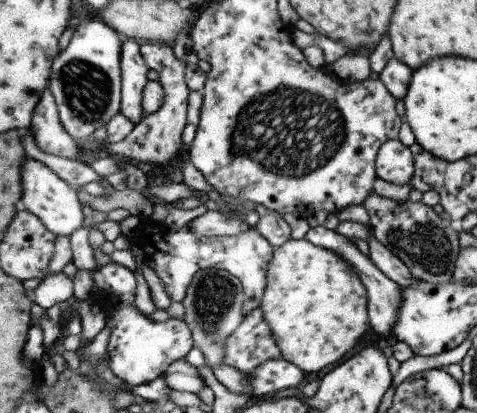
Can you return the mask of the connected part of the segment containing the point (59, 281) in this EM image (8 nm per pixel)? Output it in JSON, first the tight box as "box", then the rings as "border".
{"box":[35,271,75,310],"border":[[[64,271],[44,279],[35,290],[36,303],[51,310],[55,304],[75,297],[75,282]]]}

